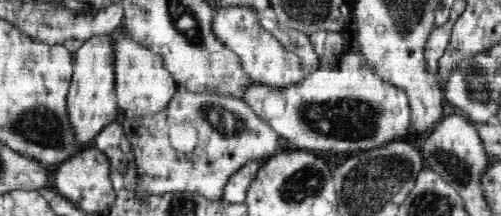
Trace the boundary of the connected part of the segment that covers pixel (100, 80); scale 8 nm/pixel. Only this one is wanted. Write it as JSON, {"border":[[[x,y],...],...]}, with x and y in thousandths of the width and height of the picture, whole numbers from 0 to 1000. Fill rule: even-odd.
{"border":[[[224,148],[178,176],[164,194],[164,213],[148,250],[146,352],[132,449],[132,491],[148,648],[164,676],[190,648],[222,565],[242,551],[230,431],[232,380],[224,292],[226,218],[220,213],[220,167],[224,167]]]}

